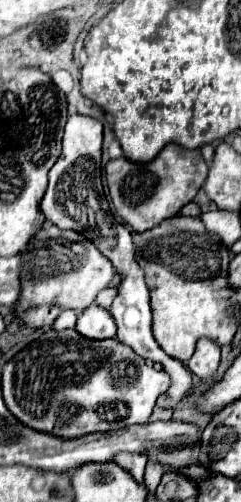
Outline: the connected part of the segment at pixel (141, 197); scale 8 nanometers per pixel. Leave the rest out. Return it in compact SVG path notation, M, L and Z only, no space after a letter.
M167 144L159 156L147 164L135 164L127 158L109 160L105 176L117 214L135 232L145 232L161 224L165 218L175 216L185 204L189 204L201 190L207 170L209 166L203 160L201 150L187 150L179 144Z

